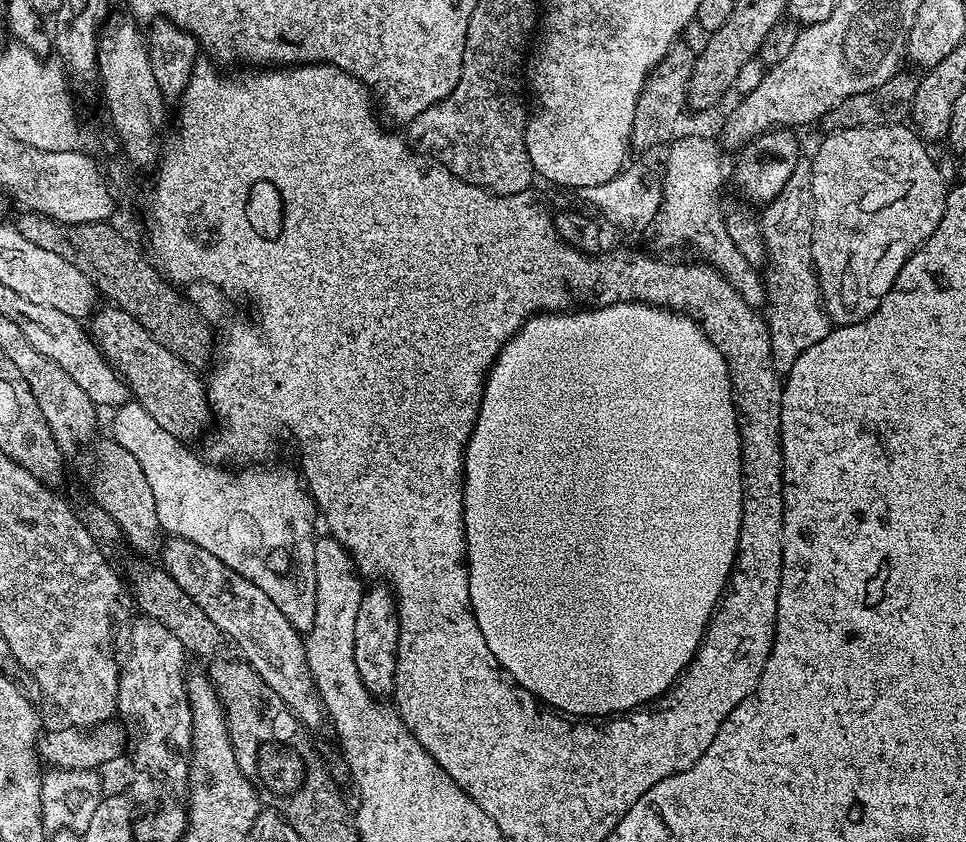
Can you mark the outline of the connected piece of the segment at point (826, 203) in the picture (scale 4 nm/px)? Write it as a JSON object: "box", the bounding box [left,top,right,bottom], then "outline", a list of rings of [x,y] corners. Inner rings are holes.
{"box":[811,123,950,326],"outline":[[[907,123],[883,124],[877,128],[838,128],[835,132],[827,133],[823,138],[825,140],[816,148],[816,156],[811,157],[812,264],[816,268],[816,277],[820,283],[820,299],[824,302],[824,309],[828,311],[829,321],[836,326],[861,324],[870,314],[874,314],[874,310],[878,310],[882,298],[886,298],[886,294],[894,286],[894,278],[898,278],[902,266],[924,245],[930,238],[930,234],[934,234],[934,230],[942,222],[950,184],[944,181],[935,158],[928,153],[929,145]]]}

